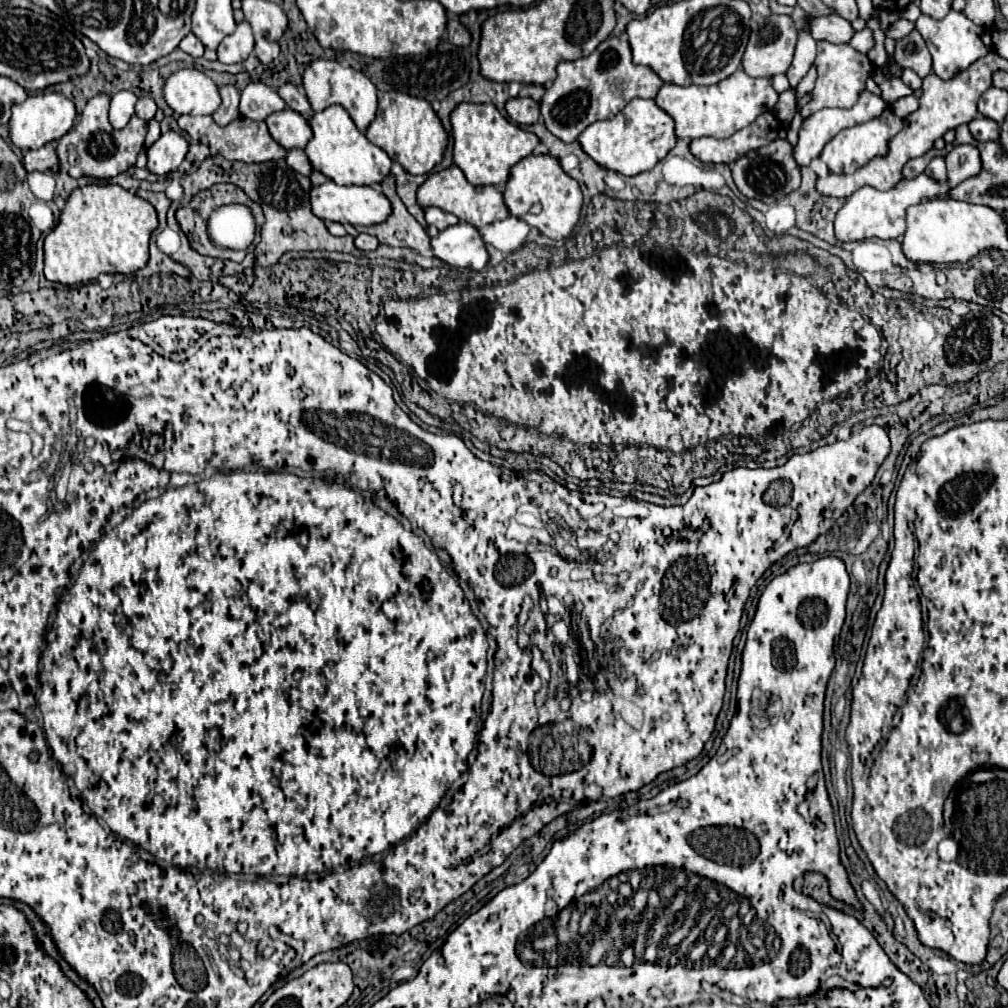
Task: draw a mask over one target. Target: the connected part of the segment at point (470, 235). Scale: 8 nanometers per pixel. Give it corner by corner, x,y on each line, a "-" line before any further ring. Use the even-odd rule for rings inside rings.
458,222
442,230
432,238
432,248
440,260
456,268
482,270
490,260
478,228
468,222

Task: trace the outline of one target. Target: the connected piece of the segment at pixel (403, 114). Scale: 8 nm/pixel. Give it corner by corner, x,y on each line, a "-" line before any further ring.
402,92
382,94
376,118
366,130
366,138
378,148
382,148
386,154
390,154
390,158
402,164
404,170
410,174
428,174
436,164
440,164
448,146
448,134
438,114
432,110
430,102

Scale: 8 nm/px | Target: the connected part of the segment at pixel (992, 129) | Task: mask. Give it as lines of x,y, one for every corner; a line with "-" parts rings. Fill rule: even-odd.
978,116
974,118
974,122
968,124
970,126
970,132
972,136
978,140
978,142
988,142
988,140
998,140
1000,138
1000,124
996,124
994,120
990,118
984,118
984,116

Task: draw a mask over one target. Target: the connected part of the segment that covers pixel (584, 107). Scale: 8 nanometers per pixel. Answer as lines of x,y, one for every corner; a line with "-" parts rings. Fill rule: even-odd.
612,36
590,56
558,64
558,76
540,100
544,126
560,140
574,142
586,126
616,116
632,98
654,98
662,84
660,76
648,66
636,66
632,62
632,52
624,38

